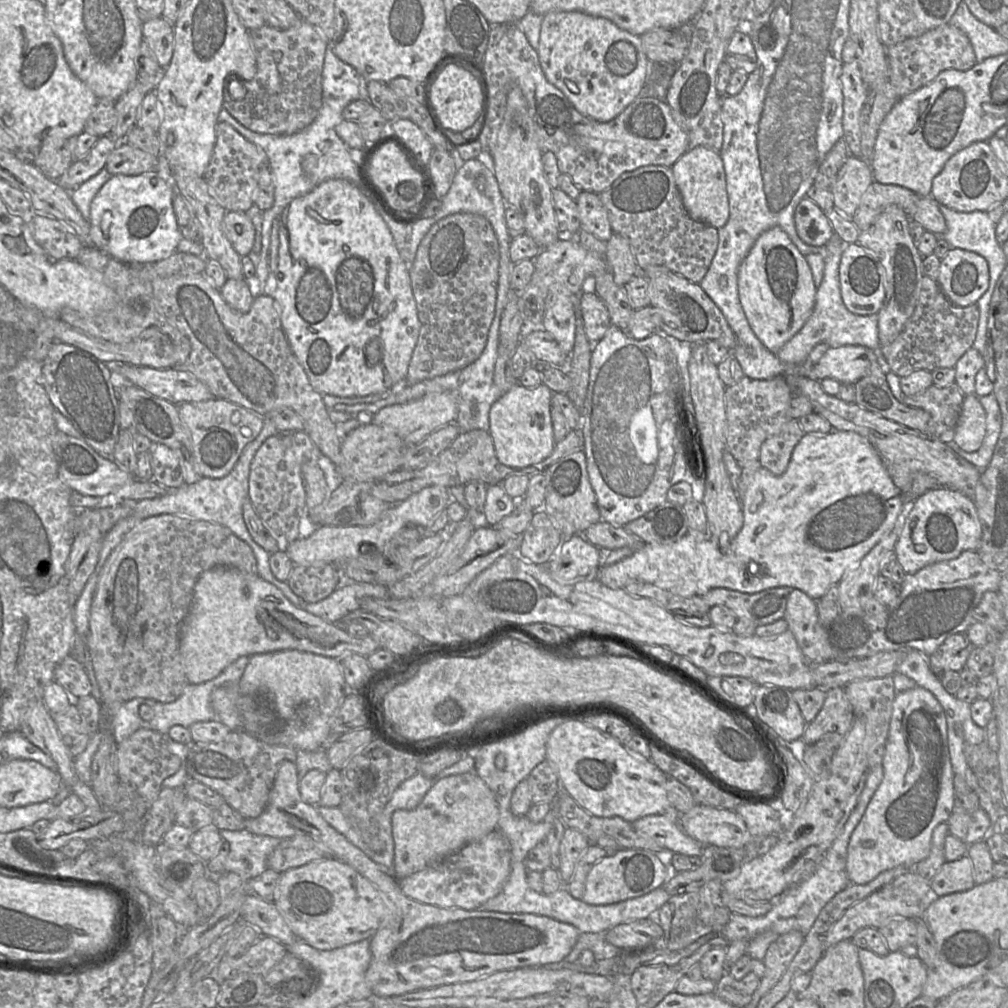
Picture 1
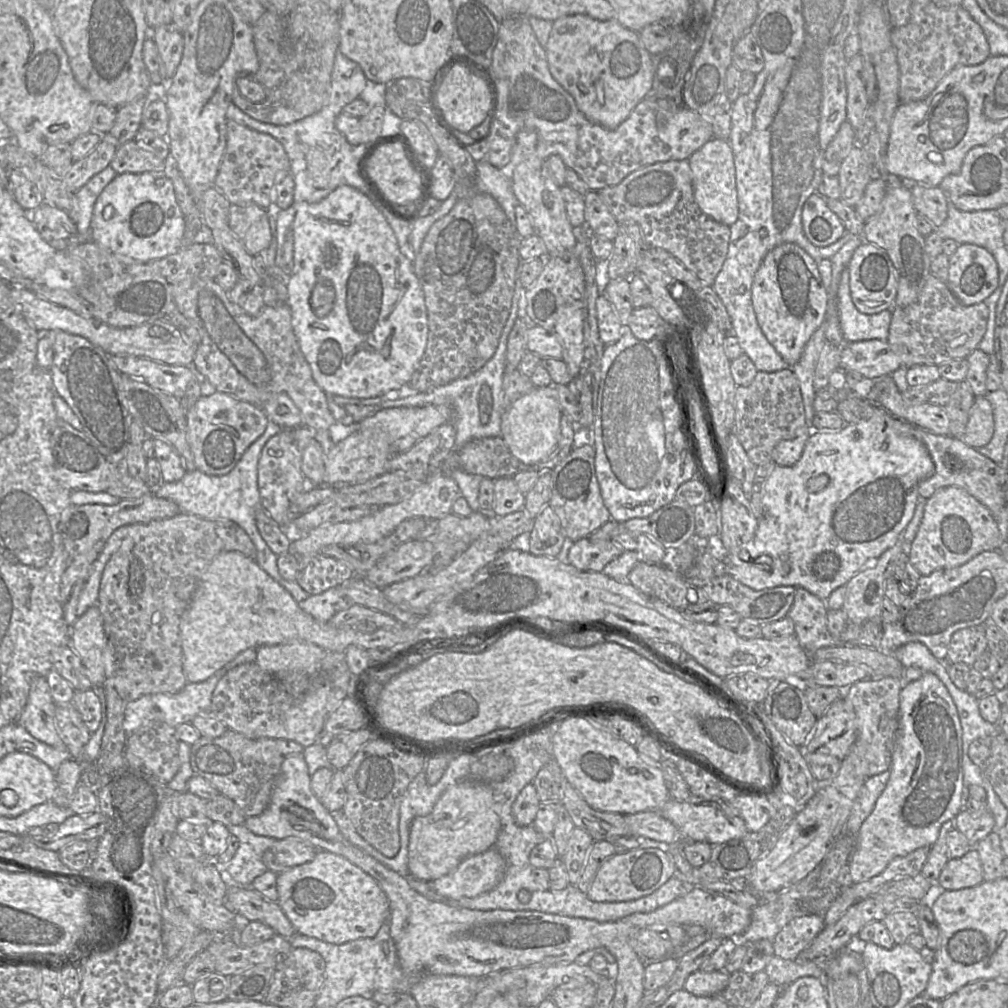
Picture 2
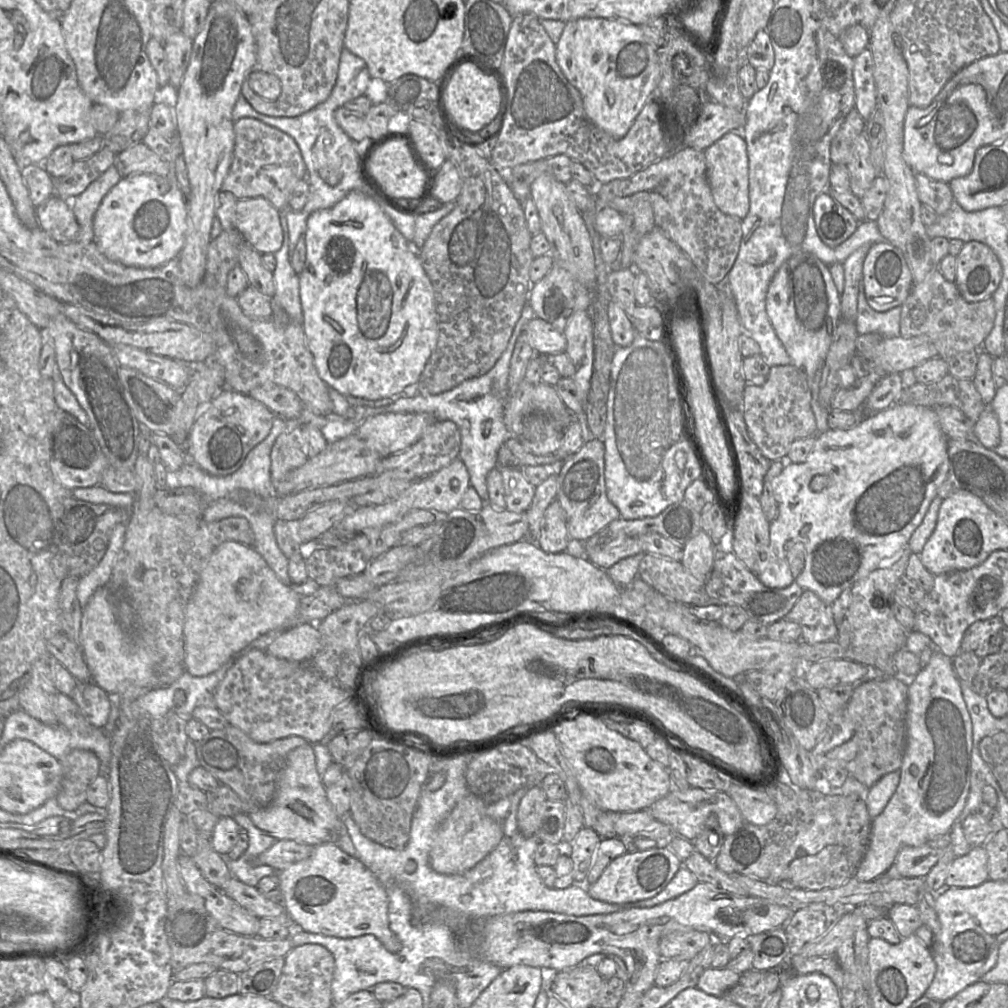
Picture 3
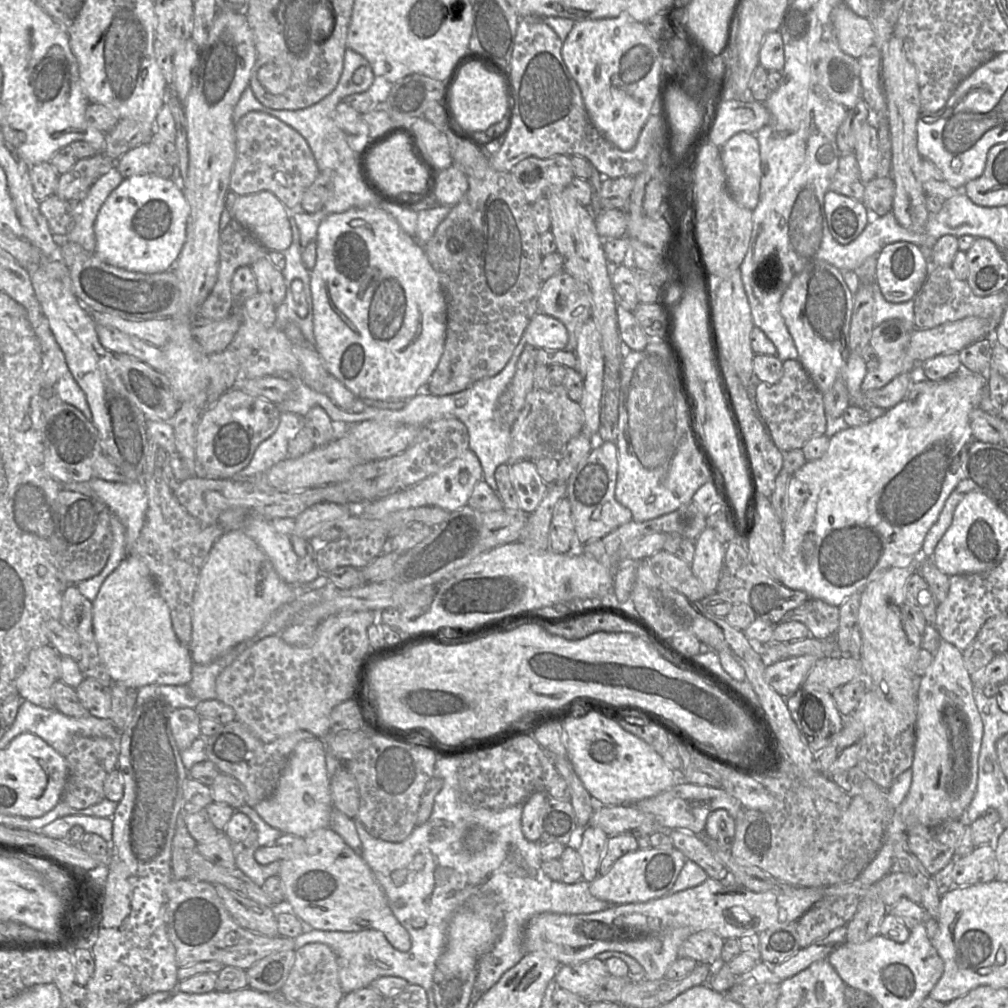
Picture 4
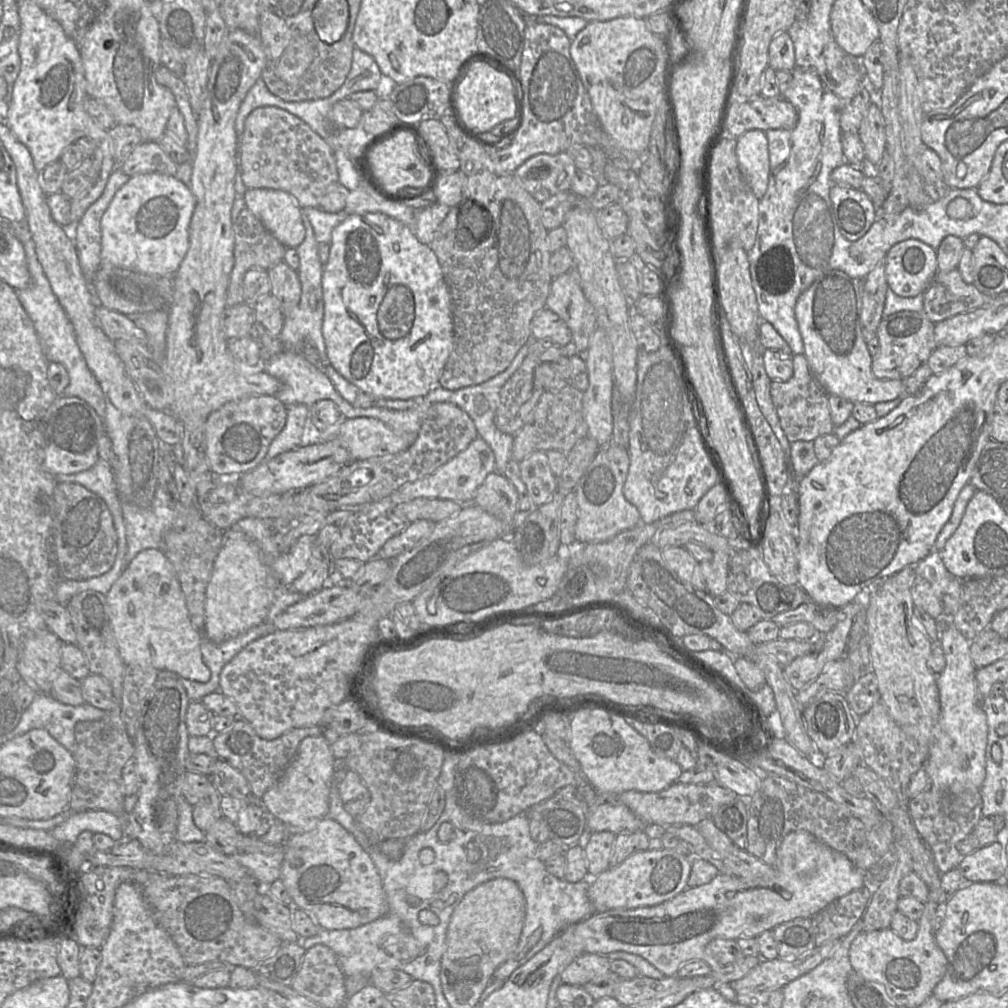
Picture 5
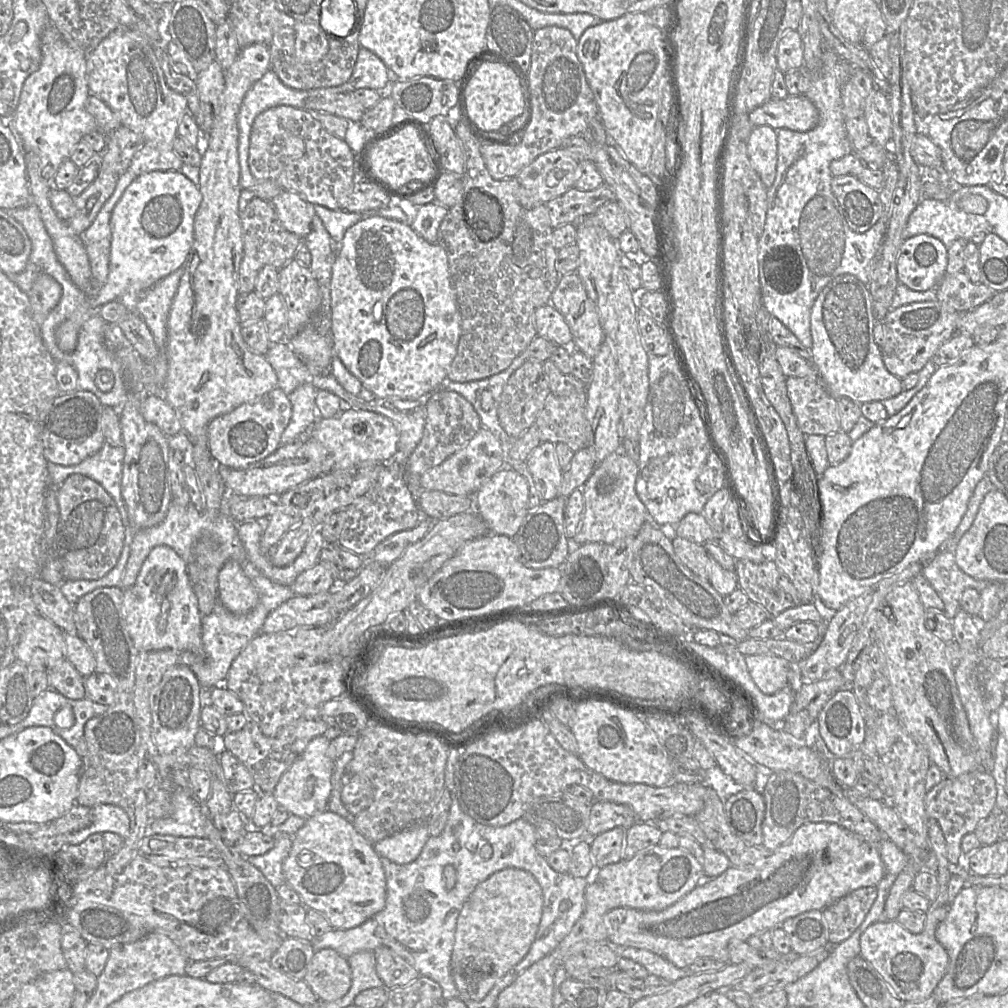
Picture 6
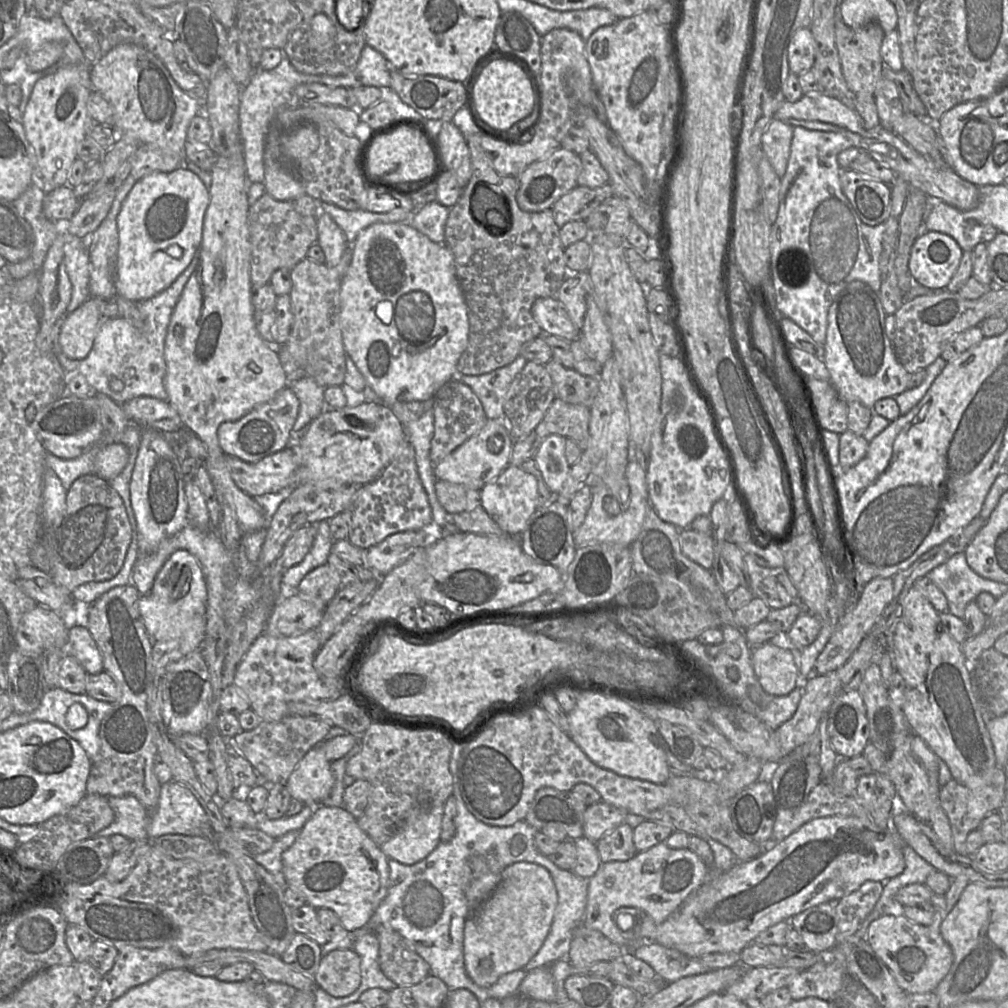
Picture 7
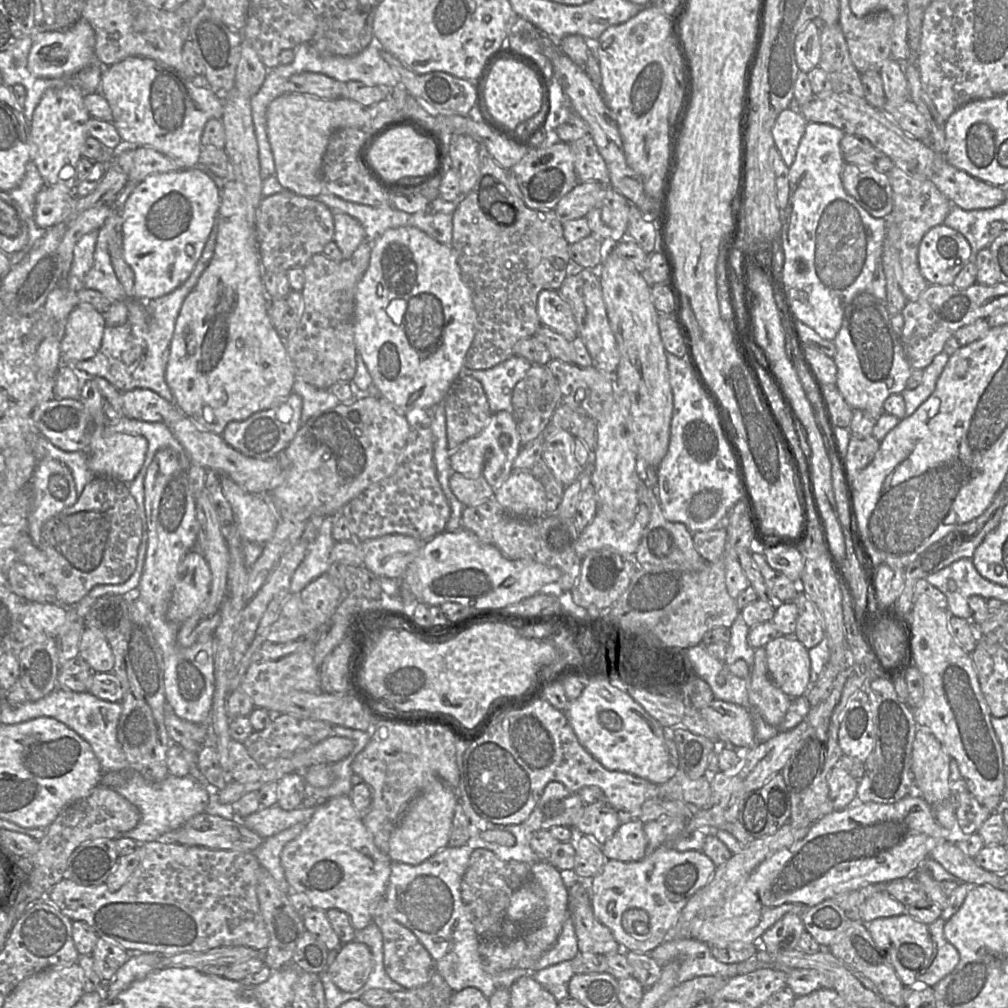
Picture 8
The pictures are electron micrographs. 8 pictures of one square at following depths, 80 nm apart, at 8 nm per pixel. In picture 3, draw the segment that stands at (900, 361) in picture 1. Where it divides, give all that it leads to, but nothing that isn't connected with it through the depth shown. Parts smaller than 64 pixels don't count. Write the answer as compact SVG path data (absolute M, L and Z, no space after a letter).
M936 267L912 288L900 306L899 336L928 336L937 349L937 357L945 360L961 352L980 349L994 326L996 316L991 296L978 302L967 302L955 283L947 281Z

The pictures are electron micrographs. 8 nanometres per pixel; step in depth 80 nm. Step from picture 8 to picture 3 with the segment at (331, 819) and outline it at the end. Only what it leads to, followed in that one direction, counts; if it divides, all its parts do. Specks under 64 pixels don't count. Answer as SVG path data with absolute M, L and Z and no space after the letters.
M334 842L314 847L311 855L275 873L283 895L282 905L287 916L301 930L338 938L374 935L391 952L398 952L402 943L392 931L389 918L388 891L358 859L345 853Z

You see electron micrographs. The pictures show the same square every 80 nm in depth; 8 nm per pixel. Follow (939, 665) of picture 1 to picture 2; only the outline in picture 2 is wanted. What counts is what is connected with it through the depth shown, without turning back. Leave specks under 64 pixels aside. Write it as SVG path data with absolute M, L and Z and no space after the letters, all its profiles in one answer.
M983 623L955 632L951 637L946 657L941 661L945 665L965 663L972 666L977 658L987 651L985 628L986 624Z

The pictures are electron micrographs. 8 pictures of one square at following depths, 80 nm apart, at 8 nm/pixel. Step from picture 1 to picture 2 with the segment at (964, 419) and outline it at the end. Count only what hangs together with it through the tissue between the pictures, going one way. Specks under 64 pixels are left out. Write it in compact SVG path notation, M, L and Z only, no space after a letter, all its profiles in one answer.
M975 397L961 440L972 448L981 448L989 443L994 432L993 413L984 397Z

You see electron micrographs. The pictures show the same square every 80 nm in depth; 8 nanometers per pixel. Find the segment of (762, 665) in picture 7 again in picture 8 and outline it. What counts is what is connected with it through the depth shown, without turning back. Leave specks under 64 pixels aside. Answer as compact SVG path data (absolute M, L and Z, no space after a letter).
M793 634L771 640L764 650L772 682L791 698L803 696L810 687L809 649Z

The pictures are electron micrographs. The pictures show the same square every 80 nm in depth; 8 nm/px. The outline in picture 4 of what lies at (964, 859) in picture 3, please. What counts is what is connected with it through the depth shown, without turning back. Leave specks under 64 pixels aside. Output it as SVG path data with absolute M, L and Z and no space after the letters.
M993 844L977 846L969 854L955 858L952 863L955 887L996 880L997 861Z

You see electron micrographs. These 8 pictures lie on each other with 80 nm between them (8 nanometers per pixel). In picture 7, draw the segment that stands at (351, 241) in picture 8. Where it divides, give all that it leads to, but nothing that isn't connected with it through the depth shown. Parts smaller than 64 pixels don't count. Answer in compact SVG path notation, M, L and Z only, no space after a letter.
M323 211L317 216L317 232L317 243L325 256L324 263L329 267L337 266L349 244L345 233Z

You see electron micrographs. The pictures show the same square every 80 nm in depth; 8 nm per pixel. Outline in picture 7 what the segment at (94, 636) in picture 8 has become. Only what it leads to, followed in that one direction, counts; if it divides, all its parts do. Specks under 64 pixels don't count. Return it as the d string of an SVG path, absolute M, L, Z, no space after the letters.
M85 626L69 629L68 654L78 660L88 675L104 671L101 653Z

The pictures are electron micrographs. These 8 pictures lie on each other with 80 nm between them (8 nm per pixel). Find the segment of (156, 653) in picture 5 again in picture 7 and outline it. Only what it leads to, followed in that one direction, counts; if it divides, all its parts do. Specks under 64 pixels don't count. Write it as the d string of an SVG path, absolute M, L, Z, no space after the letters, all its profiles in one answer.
M177 550L157 573L149 594L139 598L139 613L153 641L167 641L180 637L205 615L207 599L207 583L198 560L186 550Z

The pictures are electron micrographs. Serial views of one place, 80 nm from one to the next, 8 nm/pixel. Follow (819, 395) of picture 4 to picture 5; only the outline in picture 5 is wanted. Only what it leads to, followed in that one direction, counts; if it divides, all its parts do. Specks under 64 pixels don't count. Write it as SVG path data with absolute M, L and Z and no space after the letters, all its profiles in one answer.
M803 354L793 355L793 375L787 381L772 382L770 396L775 406L780 426L790 443L814 441L833 432L835 425L830 416L827 394L814 378Z

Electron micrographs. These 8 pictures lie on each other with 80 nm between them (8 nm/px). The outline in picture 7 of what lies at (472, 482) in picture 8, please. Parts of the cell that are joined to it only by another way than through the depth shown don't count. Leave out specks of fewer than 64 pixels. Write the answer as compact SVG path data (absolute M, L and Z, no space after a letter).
M437 480L435 493L440 505L451 516L481 506L480 491L463 485Z

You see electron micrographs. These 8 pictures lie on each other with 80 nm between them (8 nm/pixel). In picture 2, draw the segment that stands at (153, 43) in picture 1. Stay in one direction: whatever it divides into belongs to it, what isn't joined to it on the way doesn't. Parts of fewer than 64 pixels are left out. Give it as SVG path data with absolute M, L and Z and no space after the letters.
M171 25L152 28L149 36L157 45L166 73L166 81L172 77L182 59L184 39L182 32Z

